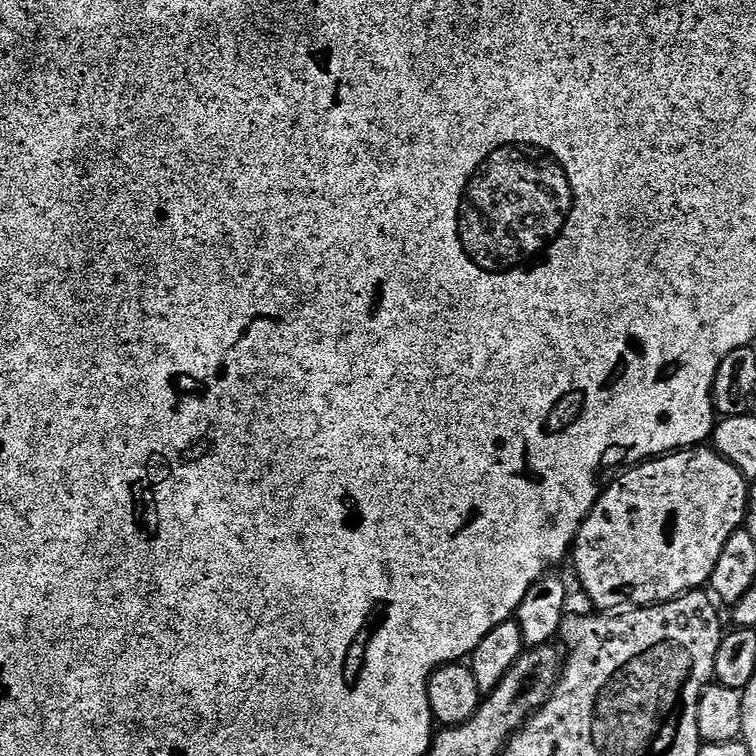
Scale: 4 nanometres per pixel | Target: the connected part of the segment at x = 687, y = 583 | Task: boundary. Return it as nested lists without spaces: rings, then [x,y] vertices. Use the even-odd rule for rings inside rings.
[[[697,446],[687,450],[677,450],[647,462],[641,462],[627,470],[621,471],[611,484],[605,487],[596,500],[596,504],[588,512],[580,532],[576,535],[574,556],[576,552],[576,572],[580,575],[580,584],[586,595],[592,599],[593,609],[620,610],[631,605],[633,608],[647,608],[650,604],[664,604],[675,596],[682,596],[685,592],[700,590],[709,583],[719,555],[723,552],[727,540],[742,528],[744,518],[748,514],[749,481],[730,463],[725,456],[708,446]]]

